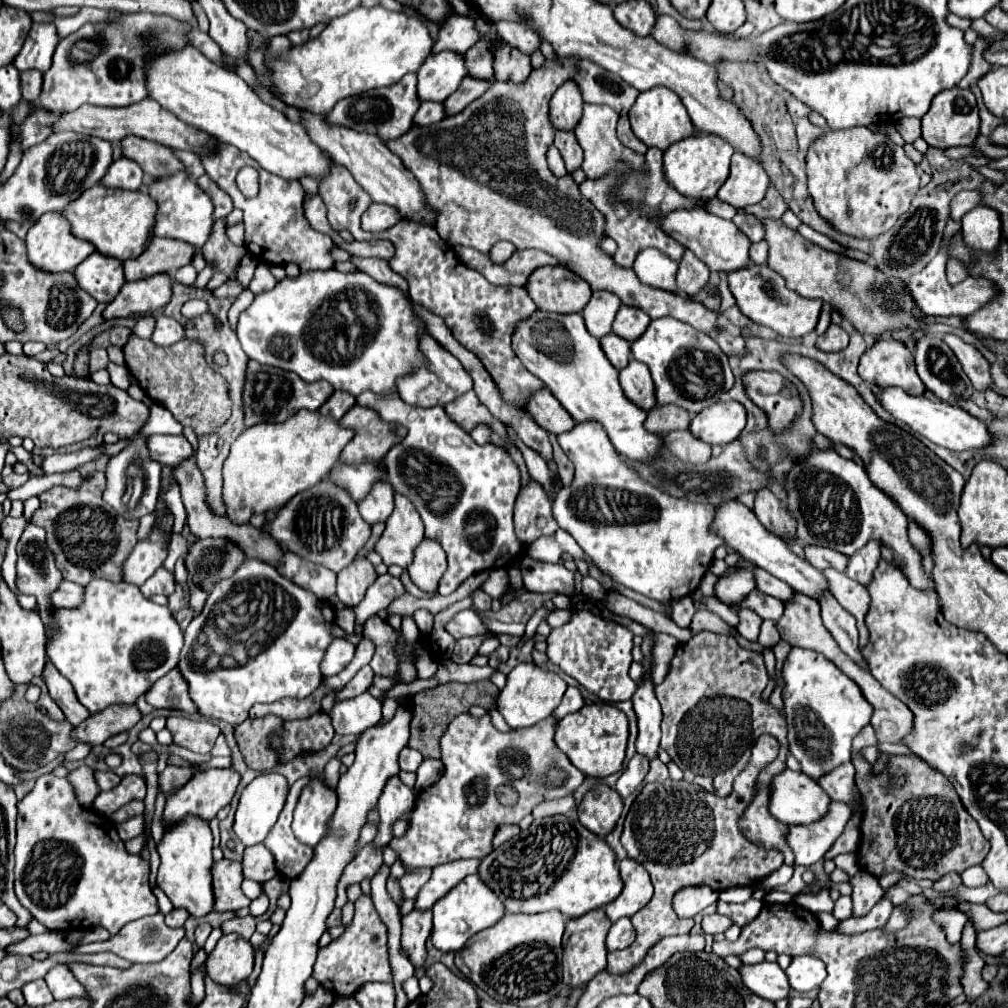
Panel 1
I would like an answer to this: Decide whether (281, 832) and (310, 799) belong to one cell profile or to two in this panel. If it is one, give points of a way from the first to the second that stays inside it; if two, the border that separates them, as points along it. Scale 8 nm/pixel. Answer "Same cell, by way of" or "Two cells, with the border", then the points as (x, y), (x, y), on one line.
Two cells, with the border (311, 776), (312, 780), (310, 780), (310, 783), (300, 790), (300, 797), (294, 810), (291, 827), (299, 843), (314, 848)

